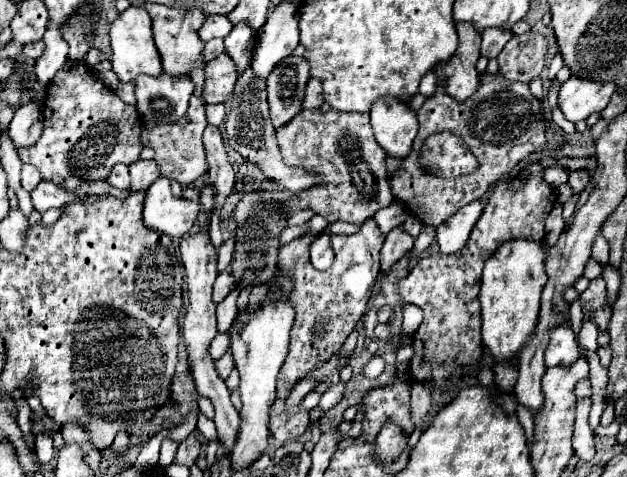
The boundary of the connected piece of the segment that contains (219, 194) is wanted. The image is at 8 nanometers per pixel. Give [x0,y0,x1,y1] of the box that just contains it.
[204,125,234,221]

